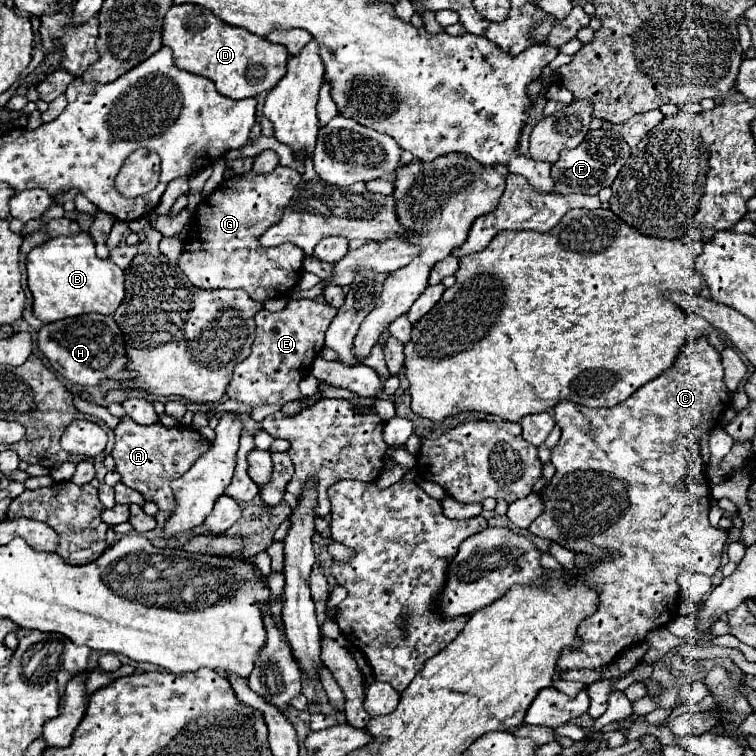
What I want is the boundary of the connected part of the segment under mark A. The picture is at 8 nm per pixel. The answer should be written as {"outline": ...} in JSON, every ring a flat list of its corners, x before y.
{"outline":[[123,416,115,432,115,448,111,452,115,460,115,470,121,474,121,482,137,492,143,494,145,500,155,502,159,510,173,510,171,508,171,480,181,478,197,458,201,458,211,444,203,440,197,430,177,426,165,428,163,424,137,424,129,416]]}

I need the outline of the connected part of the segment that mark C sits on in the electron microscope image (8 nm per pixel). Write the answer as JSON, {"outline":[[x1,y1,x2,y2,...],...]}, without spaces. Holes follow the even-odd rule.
{"outline":[[695,338,695,340,691,340,691,342,689,342,689,344,687,344,687,346,685,346,685,350,683,350,683,352,681,352,681,356,679,356,679,360,677,360,677,362,675,362,675,364,673,364,673,366,671,366,671,368,669,368,669,370,667,370,667,372,663,372,663,374,661,374,661,376,659,376,659,378,655,378,655,380,651,380,651,382,649,382,649,384,645,384,645,386,641,386,641,388,639,388,639,390,637,390,637,392,635,392,635,394,633,394,633,396,629,396,629,398,627,398,627,400,625,400,625,402,621,402,621,404,617,404,617,406,613,406,613,408,587,408,587,406,577,406,577,404,571,404,571,402,559,402,559,406,555,406,555,408,553,408,553,412,555,412,555,422,557,422,557,426,559,426,559,428,561,428,561,440,559,440,559,442,557,442,557,446,555,446,555,448,553,448,553,458,551,458,551,462,553,462,553,466,555,466,555,476,553,476,553,478,551,478,551,484,549,484,549,486,547,486,547,490,543,490,543,502,545,502,545,512,543,512,543,514,541,514,541,516,539,516,539,518,537,518,537,520,533,520,533,522,531,522,531,526,529,526,529,532,531,532,531,534,535,534,535,536,541,536,541,538,547,538,547,540,553,540,553,542,557,542,557,544,561,544,561,546,565,546,565,548,569,548,569,550,573,550,573,552,587,552,587,554,591,554,591,556,597,556,597,558,603,558,603,562,599,562,599,564,597,564,597,566,595,566,595,568,593,568,593,570,587,570,587,572,585,572,585,574,587,574,587,578,589,578,589,584,593,584,593,586,597,586,597,588,599,588,599,590,601,590,601,598,599,598,599,608,597,608,597,612,595,612,595,614,593,614,593,616,589,616,589,618,587,618,587,620,583,620,583,624,581,624,581,626,579,626,579,630,577,630,577,632,579,632,579,636,581,636,581,642,583,642,583,646,581,646,581,648,579,648,579,650,565,650,565,652,563,652,563,654,561,654,561,658,559,658,559,670,561,670,561,672,567,672,567,670,573,670,573,668,577,668,577,670,599,670,599,668,601,668,601,666,609,666,609,664,611,664,611,662,615,662,615,660,617,660,617,658,619,658,619,654,623,654,623,652,625,652,625,650,627,650,627,648,631,648,631,646,635,646,635,644,641,644,641,642,643,642,643,640,645,640,645,636,647,636,647,632,649,632,649,630,653,630,653,628,661,628,661,626,667,626,667,624,669,624,669,620,673,620,673,618,675,618,675,616,677,616,677,614,679,614,679,606,677,606,677,600,679,600,679,584,677,584,677,578,679,578,679,576,681,576,681,574,683,574,683,572,687,572,687,570,691,570,691,572,703,572,703,574,713,574,713,572,715,572,715,570,717,570,717,568,719,568,719,564,721,564,721,560,719,560,719,556,717,556,717,554,721,554,721,550,723,550,723,546,725,546,725,542,727,542,727,534,725,534,725,532,723,532,723,530,717,530,717,528,713,528,713,526,711,526,711,522,709,522,709,508,711,508,711,506,709,506,709,504,701,504,701,502,709,502,709,482,705,482,705,462,703,462,703,458,701,458,701,454,699,454,699,442,697,442,697,440,699,440,699,438,701,438,701,434,709,434,709,430,711,430,711,428,713,428,713,426,715,426,715,422,719,422,719,416,721,416,721,412,723,412,723,410,725,410,725,402,723,402,723,398,727,398,727,400,729,400,729,396,727,396,727,394,731,394,731,392,729,392,729,390,727,390,727,386,725,386,725,382,723,382,723,366,721,366,721,356,719,356,719,354,717,354,717,350,715,350,715,348,713,348,713,346,711,346,711,344,709,344,709,342,707,342,707,340,705,340,705,338],[683,434,697,434,697,440,695,440,695,436,693,436,693,444,691,444,691,442,689,442,689,438,687,438,687,436,683,436],[673,442,677,442,677,444,681,444,681,448,679,448,679,450,675,450,675,452,673,452,673,450,671,450,671,444,673,444]]}

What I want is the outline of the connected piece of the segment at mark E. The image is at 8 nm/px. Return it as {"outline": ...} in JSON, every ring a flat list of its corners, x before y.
{"outline":[[289,300,287,306,279,312,259,310,255,314,255,342,251,354,239,362,233,370,231,386,227,396,239,404,257,406,257,404,285,404,301,398,299,382,311,372,313,360,323,348,323,336,337,310,321,300]]}

